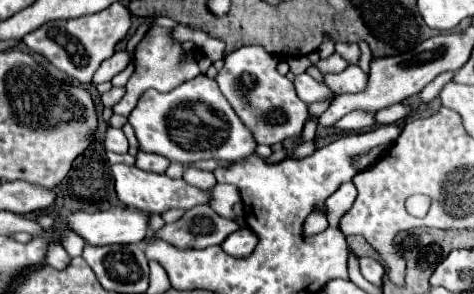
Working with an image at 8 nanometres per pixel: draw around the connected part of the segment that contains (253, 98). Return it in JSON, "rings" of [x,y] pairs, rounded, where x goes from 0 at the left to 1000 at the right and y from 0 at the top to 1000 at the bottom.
{"rings":[[[546,153],[508,160],[475,194],[475,228],[454,262],[466,316],[508,412],[534,446],[542,486],[559,493],[593,486],[605,466],[631,466],[652,405],[652,357],[627,330],[618,282],[601,255],[589,255],[584,214],[589,194],[563,180]]]}

